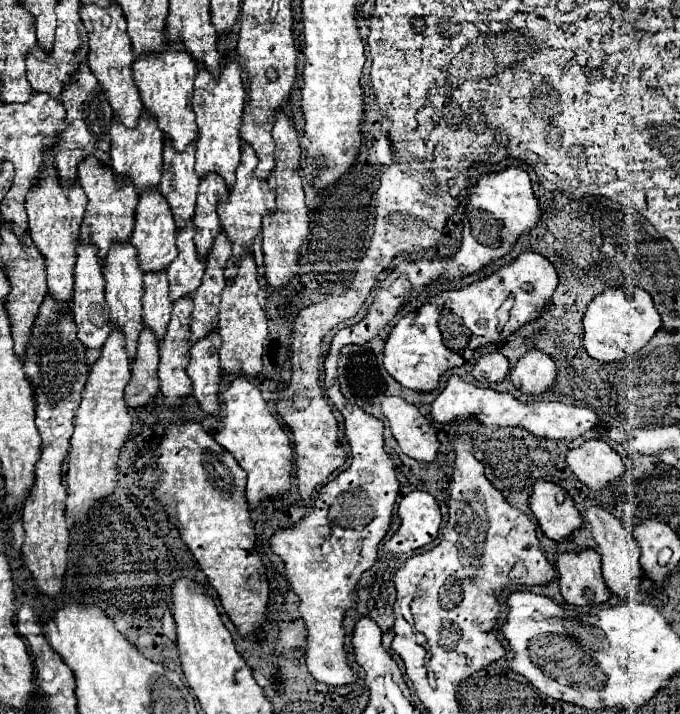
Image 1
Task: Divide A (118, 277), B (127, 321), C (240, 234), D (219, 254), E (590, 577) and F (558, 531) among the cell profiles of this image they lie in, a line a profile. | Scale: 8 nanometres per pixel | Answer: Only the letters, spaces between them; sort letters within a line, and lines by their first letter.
A B
C
D
E
F

